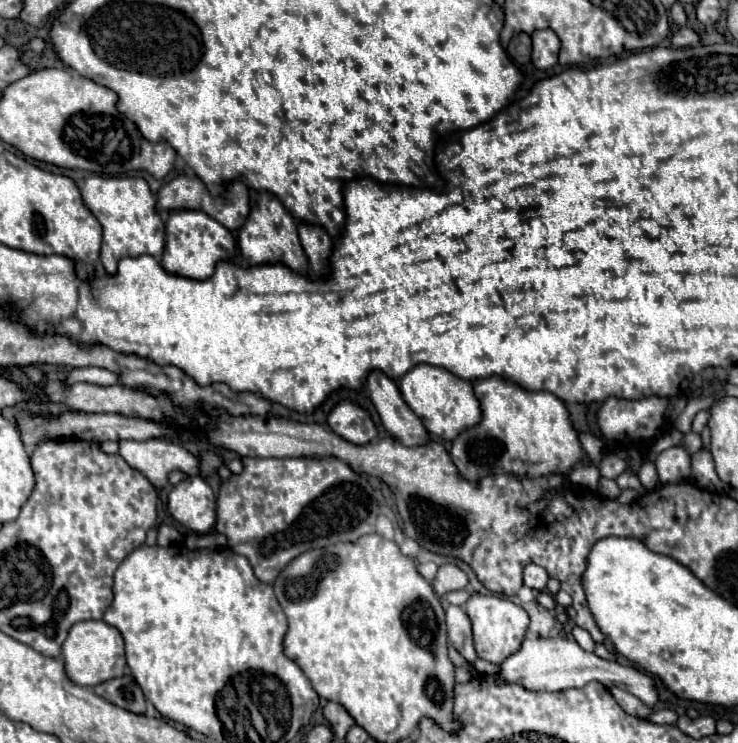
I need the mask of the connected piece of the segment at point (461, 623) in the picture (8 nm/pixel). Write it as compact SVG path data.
M450 605L446 609L446 625L448 625L450 643L468 663L472 663L476 659L476 651L472 645L472 629L466 611L458 605Z

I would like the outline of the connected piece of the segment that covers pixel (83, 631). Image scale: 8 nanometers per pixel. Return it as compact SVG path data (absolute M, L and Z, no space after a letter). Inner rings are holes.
M80 621L76 623L64 645L62 645L62 655L66 663L66 673L68 677L84 687L94 687L106 679L114 679L124 673L126 669L126 657L124 657L124 639L116 627L110 627L104 621Z

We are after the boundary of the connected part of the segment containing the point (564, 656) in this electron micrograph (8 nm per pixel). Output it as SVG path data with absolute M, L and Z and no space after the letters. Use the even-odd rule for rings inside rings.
M564 637L524 639L520 651L510 655L500 665L500 671L494 675L494 679L500 685L516 683L530 691L562 691L562 689L572 689L572 687L584 687L590 681L600 681L608 689L620 687L620 689L636 695L648 707L654 707L654 703L658 701L656 683L648 673L644 673L636 667L624 667L616 661L606 661L606 659L578 647L578 643L574 643L574 639L564 639Z

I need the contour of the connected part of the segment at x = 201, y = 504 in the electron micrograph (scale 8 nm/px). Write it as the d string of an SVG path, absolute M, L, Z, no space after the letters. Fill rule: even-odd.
M186 477L172 487L168 511L186 529L208 533L216 523L216 497L202 477Z

